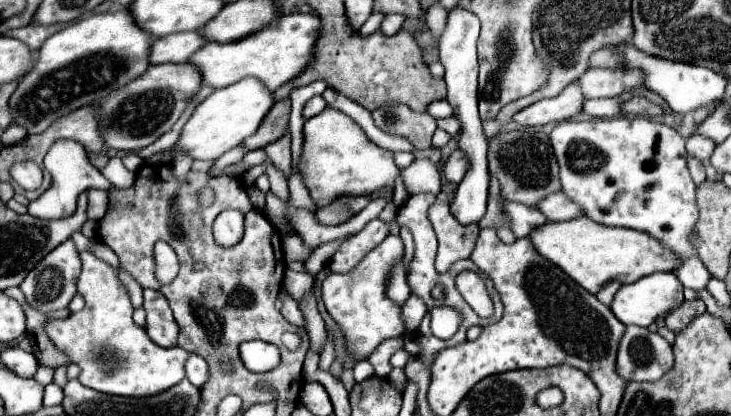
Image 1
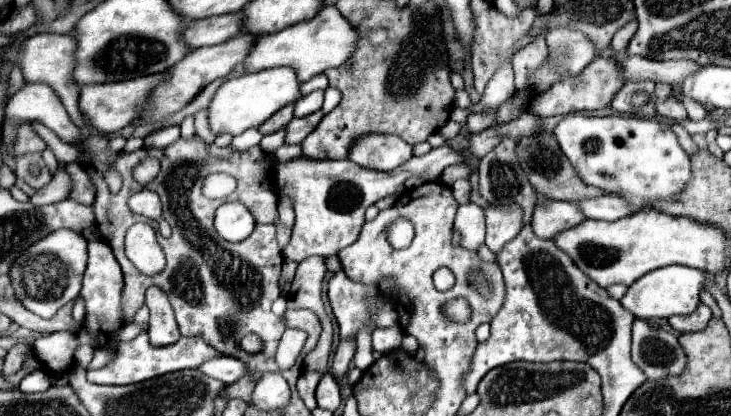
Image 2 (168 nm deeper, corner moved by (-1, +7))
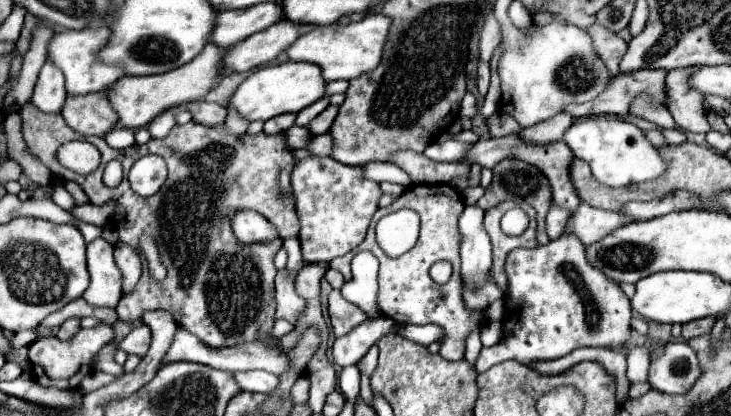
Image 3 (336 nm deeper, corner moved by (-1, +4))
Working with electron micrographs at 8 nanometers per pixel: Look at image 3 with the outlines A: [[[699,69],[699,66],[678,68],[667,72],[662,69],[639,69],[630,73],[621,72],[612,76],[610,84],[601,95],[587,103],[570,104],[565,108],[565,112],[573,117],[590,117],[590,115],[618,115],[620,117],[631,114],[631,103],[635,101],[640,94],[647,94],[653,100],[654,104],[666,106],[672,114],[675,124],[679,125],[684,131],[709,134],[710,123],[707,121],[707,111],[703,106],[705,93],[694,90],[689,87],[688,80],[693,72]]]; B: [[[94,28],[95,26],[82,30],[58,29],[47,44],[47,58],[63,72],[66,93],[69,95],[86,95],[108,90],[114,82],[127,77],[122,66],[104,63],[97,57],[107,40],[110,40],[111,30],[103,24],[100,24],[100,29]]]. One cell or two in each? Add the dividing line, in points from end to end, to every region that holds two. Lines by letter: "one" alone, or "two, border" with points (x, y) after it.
A: two, border (667, 72), (664, 84), (666, 93), (665, 105)
B: one

